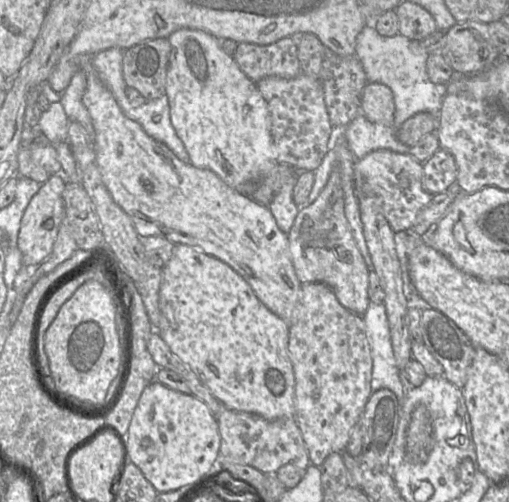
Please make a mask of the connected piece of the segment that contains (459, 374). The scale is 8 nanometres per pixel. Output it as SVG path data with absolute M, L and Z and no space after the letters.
M437 309L422 311L420 326L423 343L443 366L445 378L462 389L467 382L477 347L452 319Z

